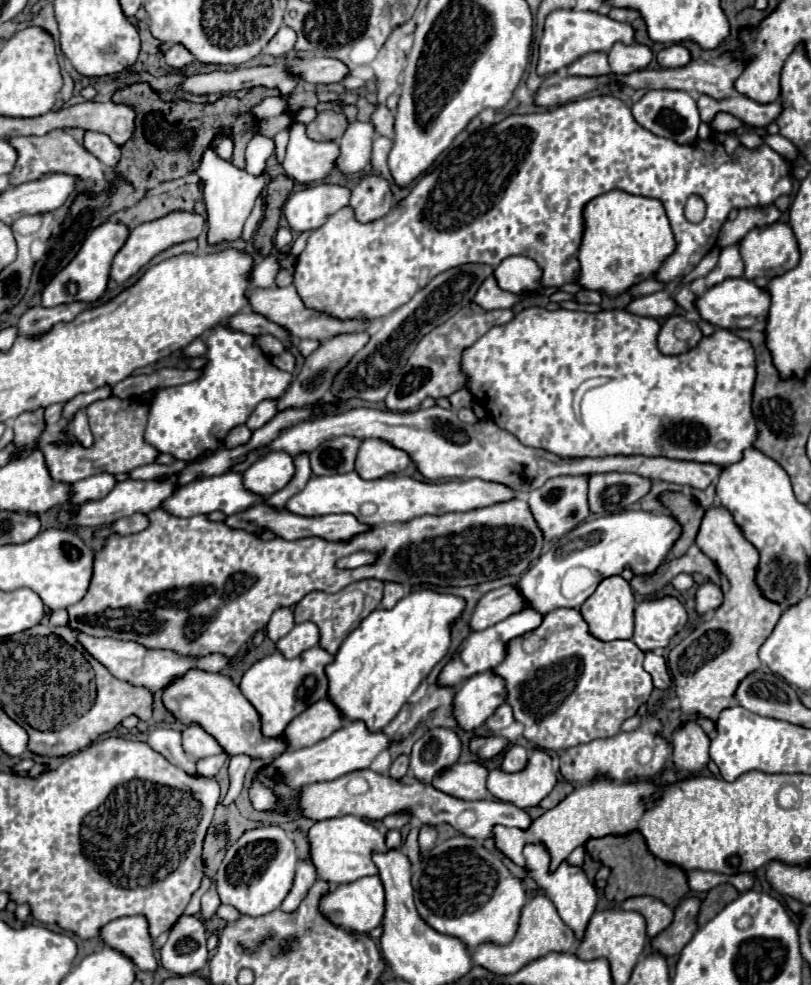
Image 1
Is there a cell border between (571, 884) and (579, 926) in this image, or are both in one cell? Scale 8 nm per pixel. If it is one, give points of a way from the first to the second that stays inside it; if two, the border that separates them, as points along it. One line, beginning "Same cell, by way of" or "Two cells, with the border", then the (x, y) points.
Same cell, by way of (585, 912)

